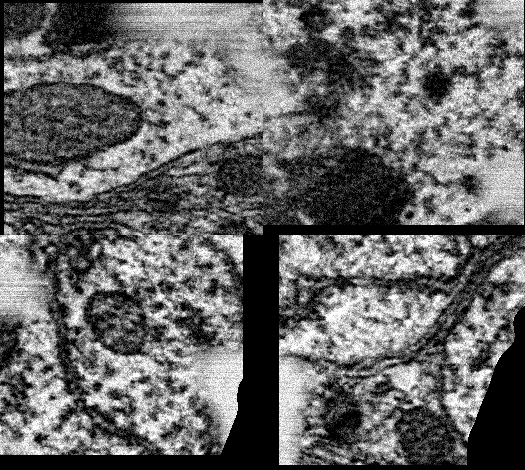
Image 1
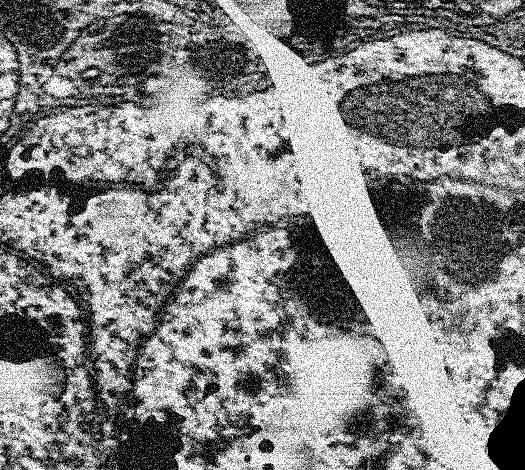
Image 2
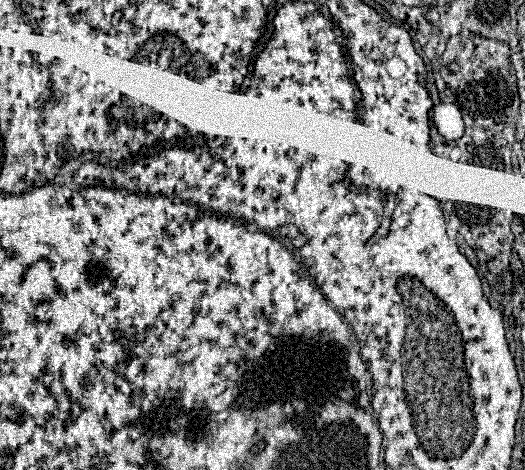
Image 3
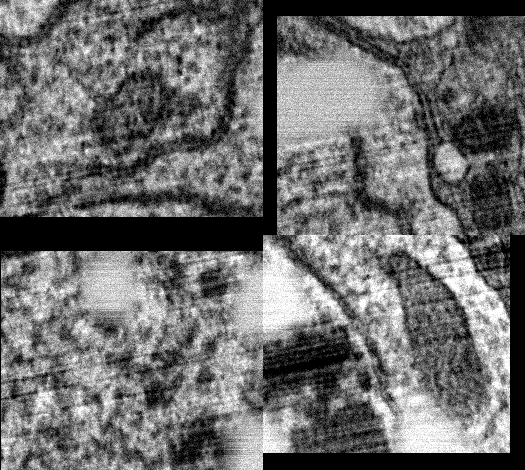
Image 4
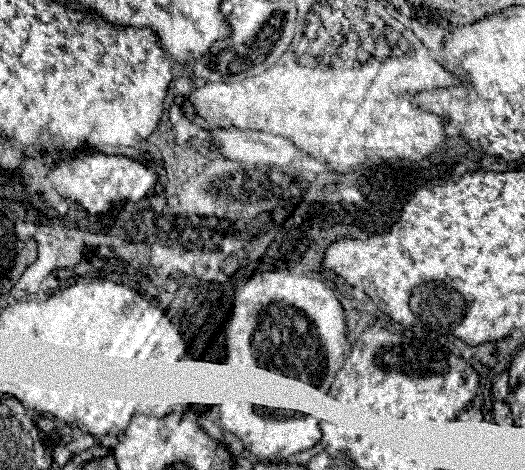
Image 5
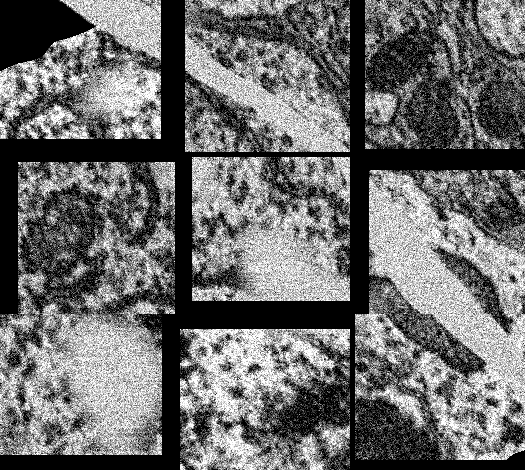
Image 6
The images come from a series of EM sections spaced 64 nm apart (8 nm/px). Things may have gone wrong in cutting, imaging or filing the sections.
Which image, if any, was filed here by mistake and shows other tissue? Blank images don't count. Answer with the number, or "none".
5

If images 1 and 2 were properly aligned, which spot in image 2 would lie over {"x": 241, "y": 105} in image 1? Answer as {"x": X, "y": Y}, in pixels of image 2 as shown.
{"x": 213, "y": 135}

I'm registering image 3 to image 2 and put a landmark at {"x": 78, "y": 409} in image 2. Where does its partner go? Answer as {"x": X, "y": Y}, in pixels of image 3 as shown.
{"x": 111, "y": 136}

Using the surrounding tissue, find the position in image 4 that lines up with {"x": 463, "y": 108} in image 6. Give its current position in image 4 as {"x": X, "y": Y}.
{"x": 520, "y": 200}

